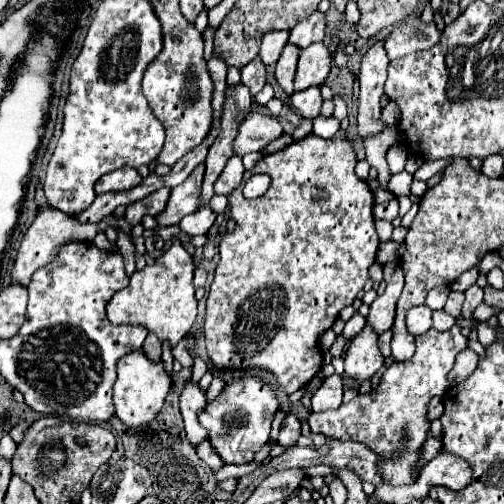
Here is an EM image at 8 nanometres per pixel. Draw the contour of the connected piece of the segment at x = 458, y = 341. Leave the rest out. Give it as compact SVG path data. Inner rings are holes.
M457 324L447 332L431 328L415 340L417 352L413 358L393 362L369 396L357 396L335 410L313 412L309 416L313 434L321 432L335 440L357 440L377 452L383 458L381 472L389 484L413 484L415 472L411 470L411 464L419 458L419 448L429 432L429 420L425 416L427 404L433 396L443 396L447 392L447 374L453 368L457 354L467 348L467 336L463 336L461 326Z

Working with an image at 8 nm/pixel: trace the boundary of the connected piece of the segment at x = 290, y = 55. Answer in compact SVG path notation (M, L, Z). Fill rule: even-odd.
M287 44L281 52L281 58L277 62L277 68L275 68L275 78L279 82L279 86L287 92L287 94L293 94L293 76L295 76L295 68L297 68L297 60L299 60L299 52L301 48L295 46L295 44Z

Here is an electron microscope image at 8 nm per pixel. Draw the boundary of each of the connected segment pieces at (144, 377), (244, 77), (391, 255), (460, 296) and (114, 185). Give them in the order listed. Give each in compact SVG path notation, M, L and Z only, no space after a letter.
M143 348L125 354L123 358L119 358L117 364L117 380L113 386L113 402L115 402L115 414L119 416L119 420L127 426L127 428L137 428L137 426L145 426L149 424L157 412L163 406L163 400L171 388L173 380L171 374L167 374L165 364L153 362Z
M255 58L253 62L249 62L247 66L241 68L241 82L245 86L249 86L249 90L253 94L257 94L263 84L265 84L265 66L261 62L261 58Z
M395 242L381 244L379 248L381 248L381 250L377 252L377 262L379 262L379 264L387 264L387 262L393 262L393 260L399 260L399 256L401 256L403 250L405 250L403 244L395 244Z
M451 292L443 310L445 310L447 314L451 314L451 316L455 316L455 318L457 318L457 316L461 314L463 300L465 300L465 294L463 294L463 292Z
M119 168L117 172L109 172L107 176L99 178L99 184L95 184L95 192L119 192L135 188L141 182L141 176L135 168Z

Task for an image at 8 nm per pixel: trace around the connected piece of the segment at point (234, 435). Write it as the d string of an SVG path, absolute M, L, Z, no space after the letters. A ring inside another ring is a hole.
M241 378L227 384L221 394L205 406L205 410L199 414L199 422L203 428L207 428L209 440L225 464L245 464L251 462L255 452L267 444L277 410L279 402L267 384L257 378Z

